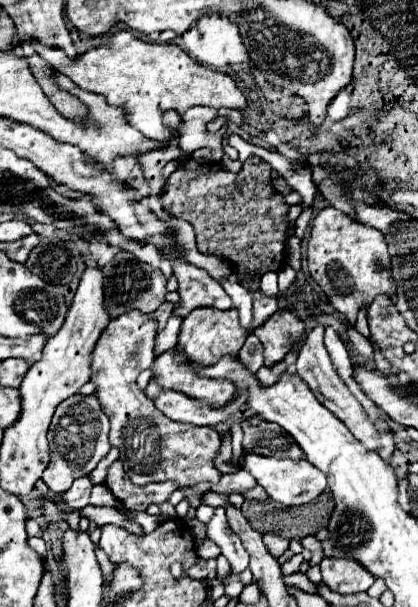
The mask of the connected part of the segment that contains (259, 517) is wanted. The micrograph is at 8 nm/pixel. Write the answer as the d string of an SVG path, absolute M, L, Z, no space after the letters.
M329 491L319 495L313 503L301 505L301 507L279 507L271 499L269 501L253 501L251 499L251 501L243 503L243 515L255 531L273 533L273 535L279 535L285 539L297 539L297 541L301 541L307 535L315 535L315 531L327 527L331 509L333 509L333 505L331 505L331 493Z

